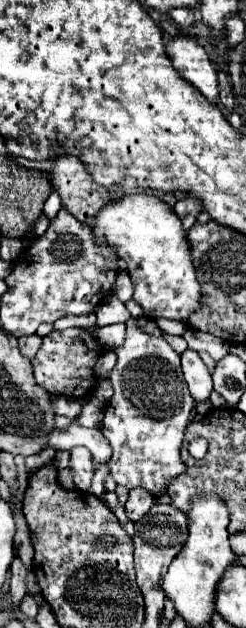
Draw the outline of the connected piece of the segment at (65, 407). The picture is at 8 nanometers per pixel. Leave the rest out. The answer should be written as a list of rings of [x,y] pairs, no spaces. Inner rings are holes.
[[[52,397],[52,407],[58,415],[66,415],[68,419],[74,421],[82,409],[82,403],[74,399],[66,399],[66,397]]]

